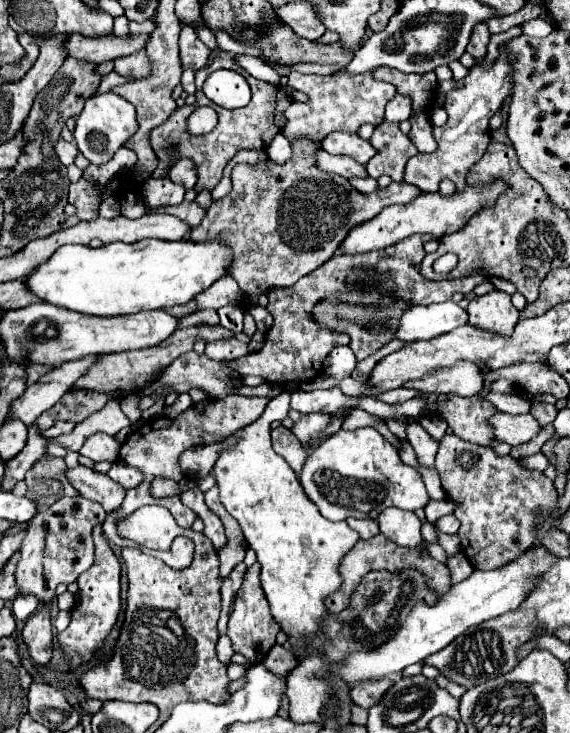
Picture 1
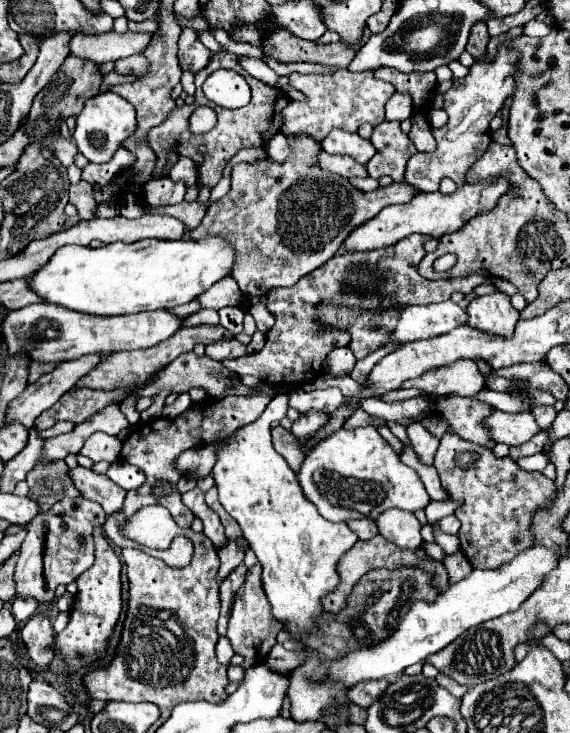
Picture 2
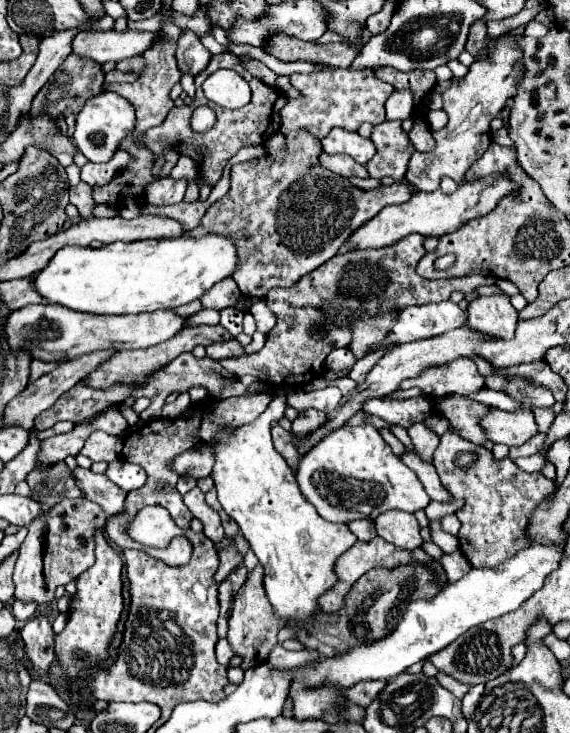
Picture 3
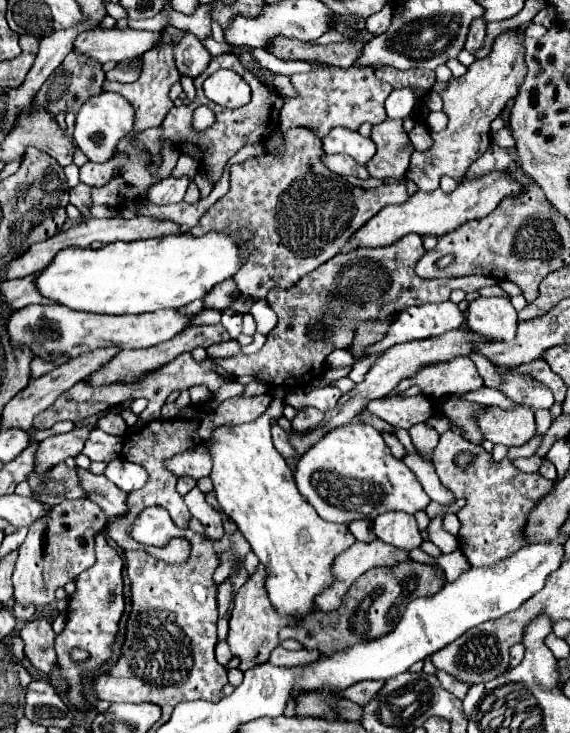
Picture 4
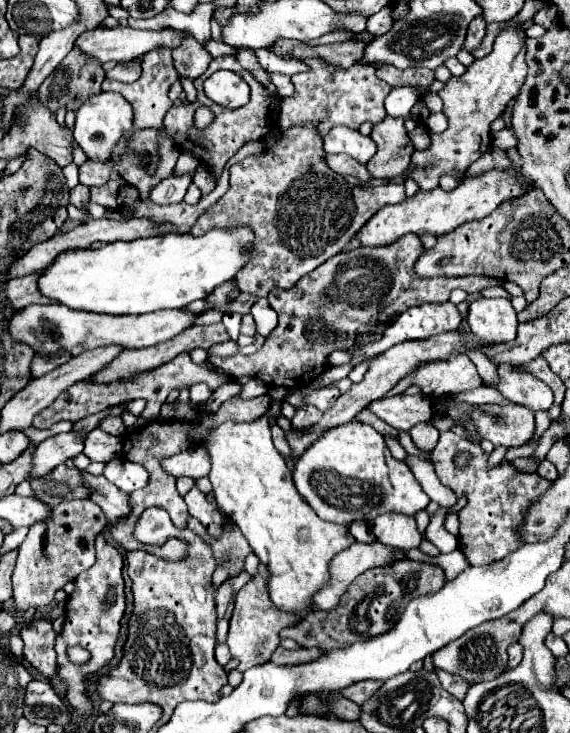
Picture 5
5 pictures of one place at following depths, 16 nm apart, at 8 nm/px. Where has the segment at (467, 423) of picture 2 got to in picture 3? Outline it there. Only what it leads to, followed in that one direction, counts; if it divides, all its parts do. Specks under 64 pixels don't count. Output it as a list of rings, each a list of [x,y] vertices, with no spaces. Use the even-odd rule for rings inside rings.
[[[446,396],[446,398],[436,398],[432,400],[434,412],[446,416],[452,424],[454,430],[460,432],[466,440],[474,444],[484,444],[486,434],[480,428],[480,418],[488,412],[486,404],[478,404],[460,396]]]

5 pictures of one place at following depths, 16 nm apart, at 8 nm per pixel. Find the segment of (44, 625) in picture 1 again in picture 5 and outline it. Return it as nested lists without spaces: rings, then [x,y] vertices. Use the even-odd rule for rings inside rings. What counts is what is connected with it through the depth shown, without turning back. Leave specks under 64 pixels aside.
[[[46,618],[34,620],[30,624],[30,628],[20,632],[20,636],[24,640],[24,648],[22,648],[24,658],[42,676],[52,680],[56,676],[56,670],[58,670],[57,654],[54,649],[56,632],[52,628],[52,622],[48,622]]]

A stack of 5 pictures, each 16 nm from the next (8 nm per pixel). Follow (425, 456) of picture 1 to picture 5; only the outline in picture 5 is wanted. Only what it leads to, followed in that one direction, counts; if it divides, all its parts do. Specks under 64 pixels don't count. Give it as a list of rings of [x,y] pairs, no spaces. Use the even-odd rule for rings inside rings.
[[[430,422],[416,424],[416,426],[410,430],[410,436],[412,436],[414,444],[416,444],[420,450],[426,450],[426,452],[432,452],[432,448],[434,448],[436,442],[438,442],[438,430],[436,430],[436,426],[432,426]]]

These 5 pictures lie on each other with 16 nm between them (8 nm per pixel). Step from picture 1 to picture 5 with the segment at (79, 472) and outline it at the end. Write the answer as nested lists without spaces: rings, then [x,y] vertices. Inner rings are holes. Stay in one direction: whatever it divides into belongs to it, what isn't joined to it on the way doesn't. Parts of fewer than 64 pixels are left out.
[[[82,472],[82,474],[84,474],[84,480],[88,480],[88,484],[92,486],[92,492],[94,492],[90,496],[90,500],[96,502],[102,508],[102,512],[106,514],[110,524],[118,524],[120,520],[130,516],[132,508],[128,504],[128,494],[126,492],[116,488],[104,476],[92,476],[88,472]]]

